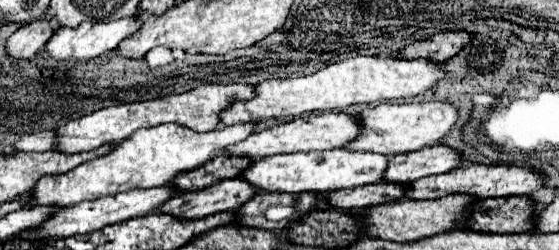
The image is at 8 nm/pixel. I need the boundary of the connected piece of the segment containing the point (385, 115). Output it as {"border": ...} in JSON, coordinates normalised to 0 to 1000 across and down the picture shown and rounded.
{"border":[[[680,412],[669,436],[640,452],[648,476],[648,540],[633,556],[619,596],[665,604],[683,620],[719,620],[748,604],[755,588],[784,580],[816,500],[823,444],[812,412]]]}

